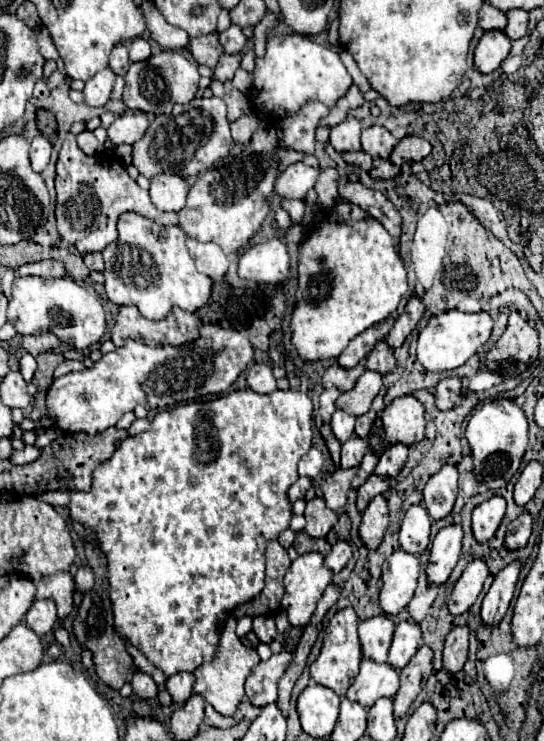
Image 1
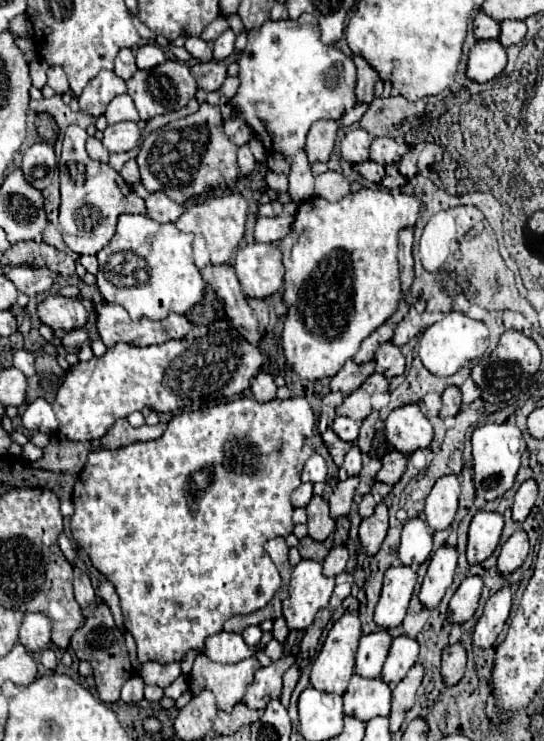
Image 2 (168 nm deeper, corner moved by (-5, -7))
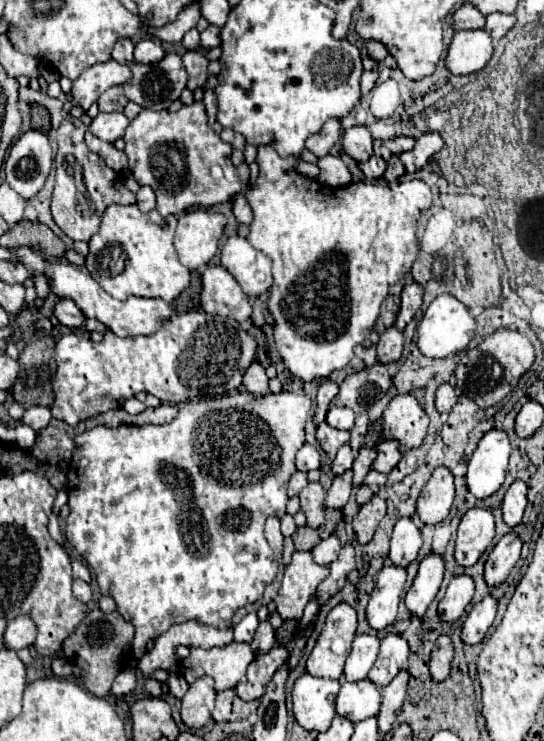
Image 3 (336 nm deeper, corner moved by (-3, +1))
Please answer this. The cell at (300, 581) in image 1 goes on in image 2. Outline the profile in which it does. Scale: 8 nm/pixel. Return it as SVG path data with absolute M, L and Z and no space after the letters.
M302 559L292 571L288 599L282 603L288 628L308 629L316 613L328 605L332 591L334 579L322 573L322 565Z

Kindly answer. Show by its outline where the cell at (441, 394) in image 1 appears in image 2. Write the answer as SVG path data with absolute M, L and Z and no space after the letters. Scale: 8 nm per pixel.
M450 385L444 393L442 393L442 409L440 409L440 417L446 419L450 415L458 415L460 411L460 403L462 403L462 393L458 391L458 387Z

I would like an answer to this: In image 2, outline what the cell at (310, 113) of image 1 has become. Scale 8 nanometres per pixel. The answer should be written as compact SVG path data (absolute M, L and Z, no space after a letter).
M320 119L310 127L306 135L306 147L304 147L310 163L316 161L328 163L330 151L334 147L336 131L338 131L338 123L334 119Z

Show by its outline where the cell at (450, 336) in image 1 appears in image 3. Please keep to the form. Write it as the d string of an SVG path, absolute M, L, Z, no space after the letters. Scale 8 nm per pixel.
M444 293L438 295L430 307L426 309L422 321L418 323L418 349L426 355L426 357L448 357L448 355L456 355L460 351L464 351L470 343L470 339L474 337L476 331L476 321L470 315L470 311L466 309L464 303L460 303L454 295Z

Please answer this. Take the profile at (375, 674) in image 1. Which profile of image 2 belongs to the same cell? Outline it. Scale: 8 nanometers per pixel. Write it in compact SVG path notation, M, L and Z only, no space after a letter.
M352 675L348 691L344 693L344 713L360 721L370 721L376 715L390 715L392 687L382 679L362 679Z

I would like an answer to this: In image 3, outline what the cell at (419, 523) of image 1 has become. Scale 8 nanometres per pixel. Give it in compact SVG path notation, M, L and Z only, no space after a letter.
M402 517L394 525L394 533L390 539L390 553L388 553L390 563L398 567L408 567L416 559L420 547L422 547L420 529L412 523L412 519Z

